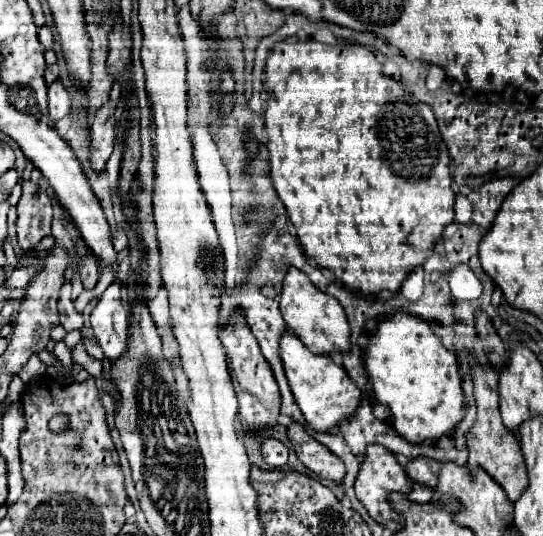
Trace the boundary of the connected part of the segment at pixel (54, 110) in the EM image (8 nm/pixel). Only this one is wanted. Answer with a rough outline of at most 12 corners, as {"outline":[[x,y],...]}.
{"outline":[[59,81],[49,85],[53,121],[71,115],[71,93]]}

